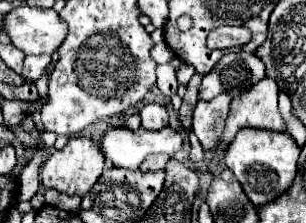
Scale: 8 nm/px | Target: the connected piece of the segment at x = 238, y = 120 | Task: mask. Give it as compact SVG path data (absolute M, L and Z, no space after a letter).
M265 77L255 83L251 89L243 91L237 99L231 101L231 111L227 117L225 135L221 135L221 143L213 153L223 153L229 141L241 127L257 127L257 129L271 129L271 131L285 131L283 119L277 109L277 95L275 95L275 81Z

